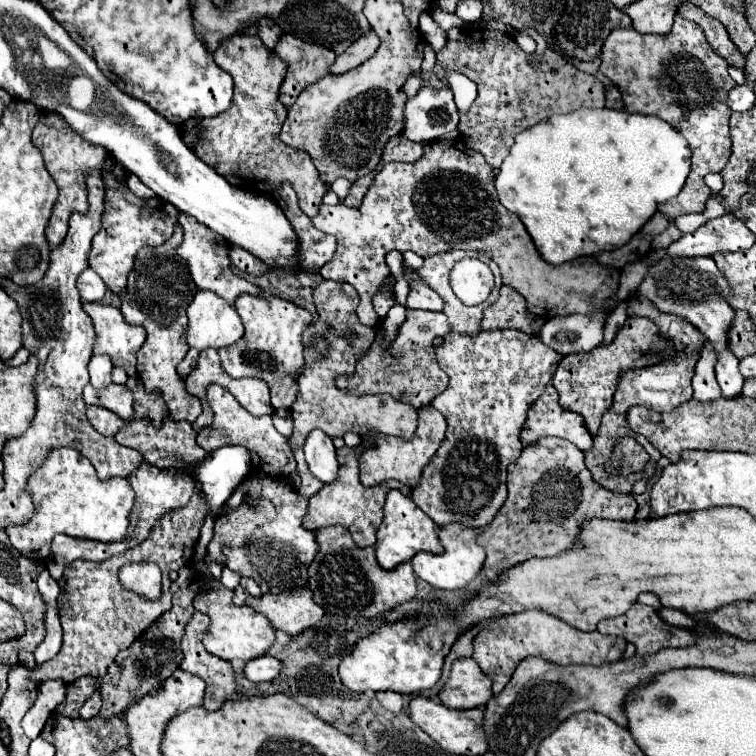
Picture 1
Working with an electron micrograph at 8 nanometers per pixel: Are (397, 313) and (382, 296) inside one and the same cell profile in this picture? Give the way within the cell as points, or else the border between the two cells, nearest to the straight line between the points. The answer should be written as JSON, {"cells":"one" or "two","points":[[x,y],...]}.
{"cells":"two","points":[[380,320],[385,319],[387,313],[389,312],[389,309],[391,309],[391,307],[393,307],[393,305],[395,305],[396,302]]}

